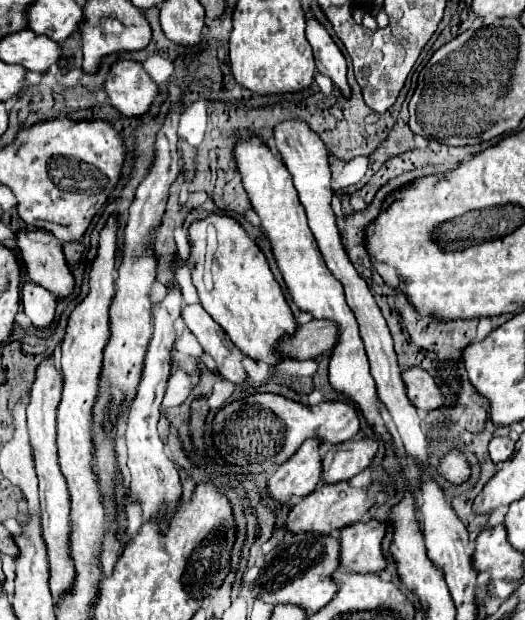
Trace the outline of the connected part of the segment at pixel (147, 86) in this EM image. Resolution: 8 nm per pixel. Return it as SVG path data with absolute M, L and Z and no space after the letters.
M134 60L116 62L104 86L112 106L130 118L148 114L158 96L158 84L146 74L144 66Z

